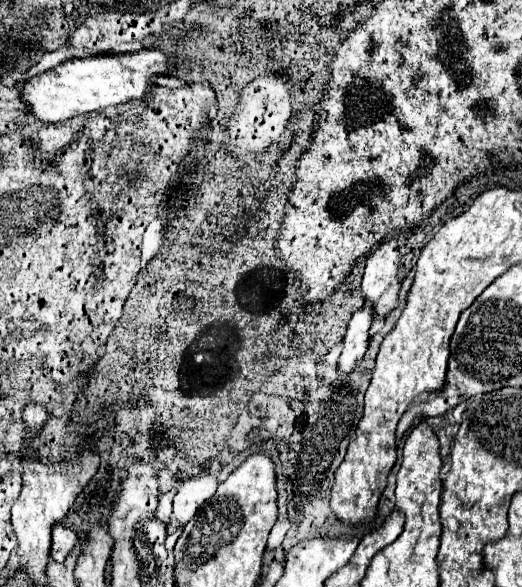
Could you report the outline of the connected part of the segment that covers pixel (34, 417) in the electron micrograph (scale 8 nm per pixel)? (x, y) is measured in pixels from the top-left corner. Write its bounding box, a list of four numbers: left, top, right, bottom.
[22,402,48,440]

